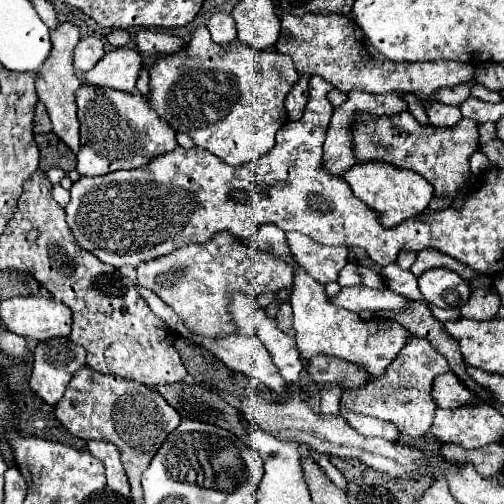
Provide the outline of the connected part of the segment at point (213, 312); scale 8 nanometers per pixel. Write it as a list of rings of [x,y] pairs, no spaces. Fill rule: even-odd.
[[[219,231],[207,243],[187,245],[137,267],[137,283],[151,289],[173,307],[193,333],[207,337],[227,337],[235,333],[235,323],[229,313],[229,299],[233,293],[247,293],[251,297],[267,291],[277,293],[285,287],[293,287],[293,275],[295,267],[291,263],[267,251],[259,251],[259,247],[245,245],[227,231]]]

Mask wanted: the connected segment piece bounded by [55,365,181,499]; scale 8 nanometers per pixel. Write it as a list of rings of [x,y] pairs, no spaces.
[[[87,365],[81,367],[71,379],[69,389],[55,407],[55,415],[75,437],[85,441],[109,441],[119,449],[121,463],[131,483],[133,499],[143,499],[141,473],[149,467],[151,459],[163,445],[163,439],[167,439],[167,435],[181,423],[181,415],[151,387],[123,377],[91,371]]]

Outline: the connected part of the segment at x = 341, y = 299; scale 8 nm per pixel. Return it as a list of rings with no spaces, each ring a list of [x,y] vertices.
[[[353,285],[353,287],[343,287],[333,303],[337,307],[359,313],[359,311],[365,311],[365,309],[369,309],[369,311],[381,311],[381,309],[399,311],[399,309],[407,309],[407,305],[411,301],[393,293],[387,287],[369,289],[365,285]]]

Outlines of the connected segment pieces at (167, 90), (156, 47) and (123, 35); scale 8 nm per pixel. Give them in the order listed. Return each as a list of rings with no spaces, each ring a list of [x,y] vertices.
[[[197,27],[191,43],[181,57],[161,57],[151,69],[151,93],[149,105],[165,119],[175,131],[189,133],[195,145],[209,149],[213,155],[229,165],[243,165],[255,157],[265,155],[275,145],[275,133],[289,121],[285,109],[285,97],[299,79],[291,59],[277,51],[255,51],[239,41],[227,45],[215,45],[207,27]]]
[[[139,29],[135,33],[135,43],[141,55],[151,55],[151,53],[179,53],[183,51],[183,41],[175,35],[169,33],[161,33],[157,29]]]
[[[115,29],[115,31],[111,31],[109,35],[107,35],[107,41],[113,45],[113,47],[123,47],[123,45],[127,45],[129,43],[129,31],[125,31],[125,29]]]

